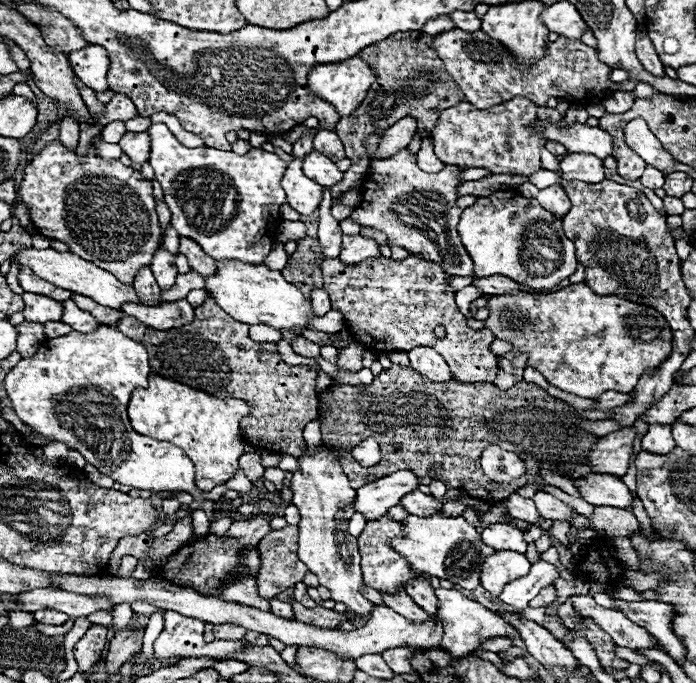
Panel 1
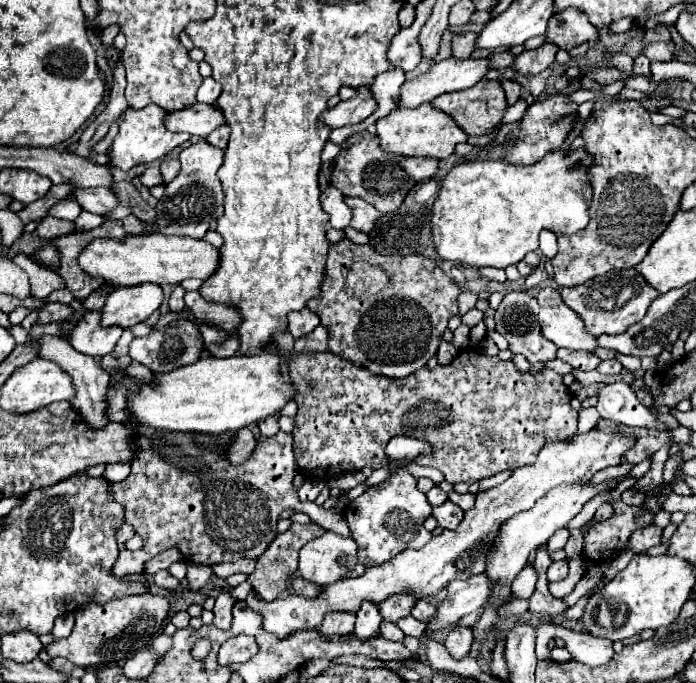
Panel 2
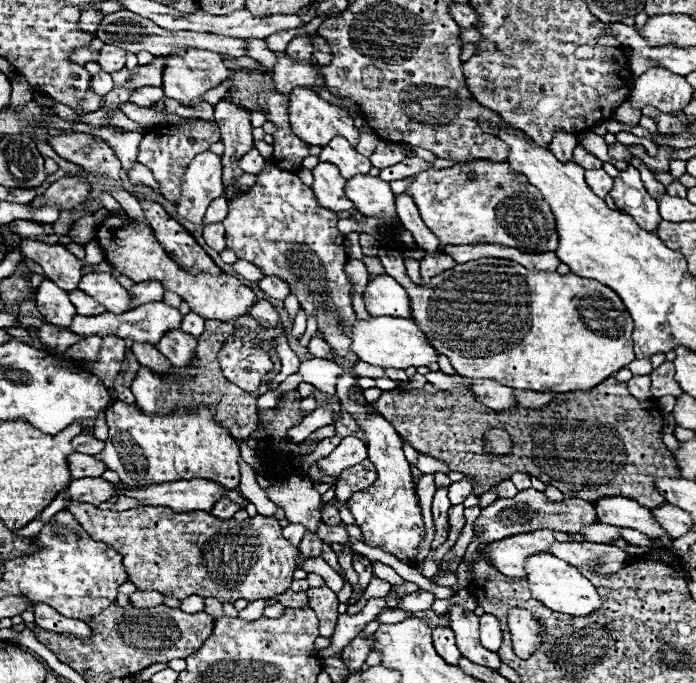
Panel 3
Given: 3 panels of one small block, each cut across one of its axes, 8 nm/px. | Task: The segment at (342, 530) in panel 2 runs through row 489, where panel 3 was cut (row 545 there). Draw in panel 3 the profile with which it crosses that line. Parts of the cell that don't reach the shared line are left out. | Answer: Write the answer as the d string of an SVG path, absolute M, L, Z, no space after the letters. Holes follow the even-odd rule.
M74 504L68 508L82 528L96 541L104 542L116 548L128 572L128 580L136 584L138 590L158 590L164 596L184 600L192 594L202 598L220 598L222 602L234 600L256 600L256 598L276 598L290 588L292 572L296 570L298 548L282 536L282 528L274 516L254 516L246 522L238 520L218 520L216 516L196 512L172 512L164 506L132 508L132 510L100 510L88 504Z

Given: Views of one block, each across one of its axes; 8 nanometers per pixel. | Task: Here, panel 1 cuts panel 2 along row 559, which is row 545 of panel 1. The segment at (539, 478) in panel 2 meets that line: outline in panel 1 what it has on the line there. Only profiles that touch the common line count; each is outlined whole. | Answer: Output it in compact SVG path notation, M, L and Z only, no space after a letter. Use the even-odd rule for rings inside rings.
M436 514L430 518L410 516L404 520L404 526L406 536L392 542L392 548L404 554L414 570L450 580L468 590L476 590L480 586L480 562L484 562L484 558L492 556L496 550L482 542L474 524L466 522L462 516L452 518Z

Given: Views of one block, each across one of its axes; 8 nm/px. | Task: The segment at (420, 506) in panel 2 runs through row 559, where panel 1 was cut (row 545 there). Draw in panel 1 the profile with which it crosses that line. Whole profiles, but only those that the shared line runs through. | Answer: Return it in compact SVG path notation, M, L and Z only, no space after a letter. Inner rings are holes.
M388 516L380 518L380 520L372 520L366 524L364 532L358 536L358 546L360 546L360 554L362 554L362 572L364 572L364 582L370 588L388 592L388 594L396 594L398 588L404 588L410 580L420 578L420 574L416 570L410 568L408 560L404 556L400 556L390 542L394 538L404 538L404 524L396 522Z

